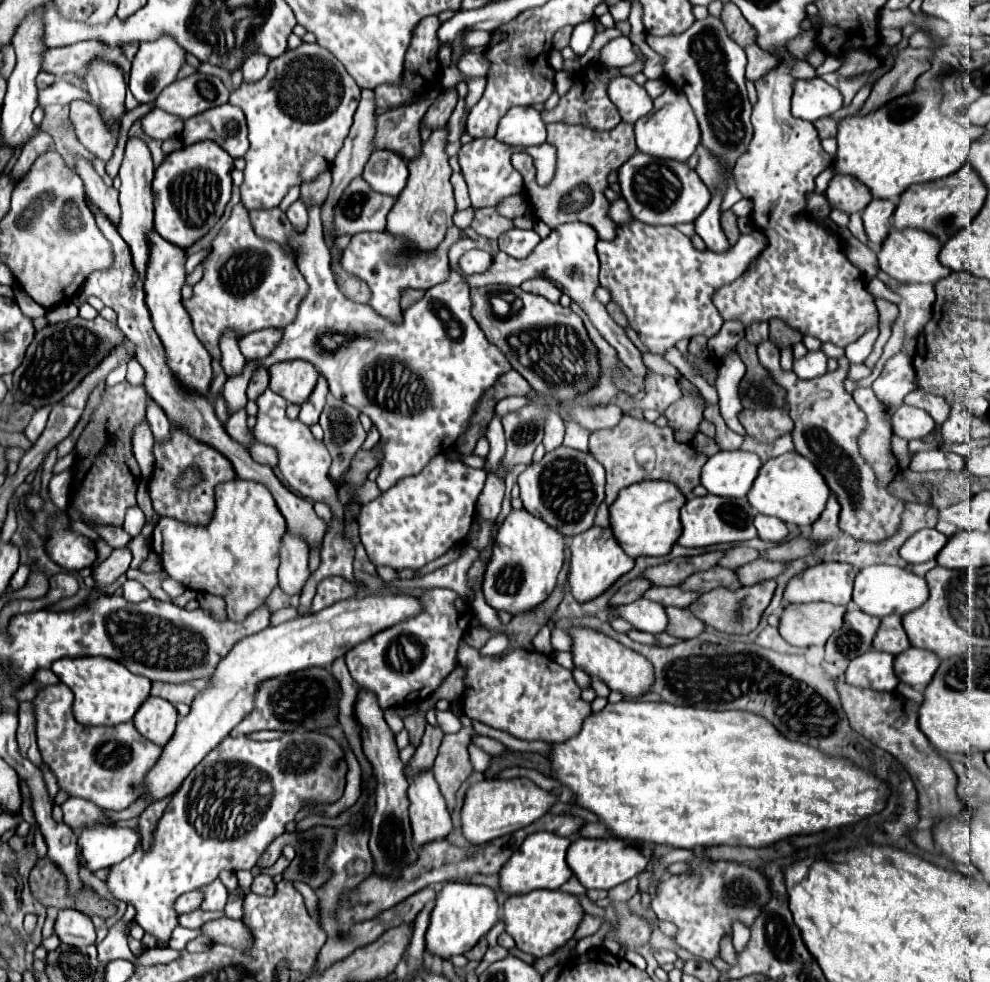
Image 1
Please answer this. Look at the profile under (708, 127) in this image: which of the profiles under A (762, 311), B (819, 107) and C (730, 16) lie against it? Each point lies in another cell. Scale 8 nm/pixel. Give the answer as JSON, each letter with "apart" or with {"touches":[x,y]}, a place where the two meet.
{"A":{"touches":[751,138]},"B":"apart","C":{"touches":[730,35]}}

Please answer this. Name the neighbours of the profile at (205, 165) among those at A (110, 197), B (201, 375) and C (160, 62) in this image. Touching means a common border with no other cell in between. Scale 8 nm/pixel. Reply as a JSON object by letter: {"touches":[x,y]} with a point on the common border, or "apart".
{"A":"apart","B":{"touches":[167,239]},"C":"apart"}

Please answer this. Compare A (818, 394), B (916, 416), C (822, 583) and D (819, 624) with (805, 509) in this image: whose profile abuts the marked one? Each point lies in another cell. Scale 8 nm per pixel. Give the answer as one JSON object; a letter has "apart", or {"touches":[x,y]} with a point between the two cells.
{"A":{"touches":[816,468]},"B":"apart","C":"apart","D":"apart"}

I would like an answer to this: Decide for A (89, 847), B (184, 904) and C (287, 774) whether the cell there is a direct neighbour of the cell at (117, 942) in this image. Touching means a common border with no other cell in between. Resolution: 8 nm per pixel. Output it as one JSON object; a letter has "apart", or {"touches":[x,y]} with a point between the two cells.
{"A":"apart","B":"apart","C":{"touches":[133,907]}}

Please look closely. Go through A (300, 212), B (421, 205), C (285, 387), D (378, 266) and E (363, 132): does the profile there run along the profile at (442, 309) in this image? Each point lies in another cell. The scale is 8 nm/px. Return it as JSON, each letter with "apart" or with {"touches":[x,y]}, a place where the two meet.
{"A":{"touches":[307,222]},"B":"apart","C":{"touches":[296,360]},"D":{"touches":[384,317]},"E":{"touches":[320,217]}}

